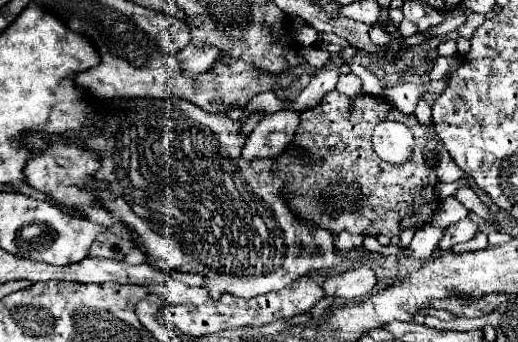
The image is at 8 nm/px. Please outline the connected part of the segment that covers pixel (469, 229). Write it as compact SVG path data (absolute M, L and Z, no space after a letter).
M466 217L466 219L450 225L450 229L446 229L446 233L444 233L442 241L438 243L438 247L440 247L442 251L448 251L448 249L450 249L452 245L456 245L456 243L470 241L476 233L478 233L478 223L472 221L470 217Z

